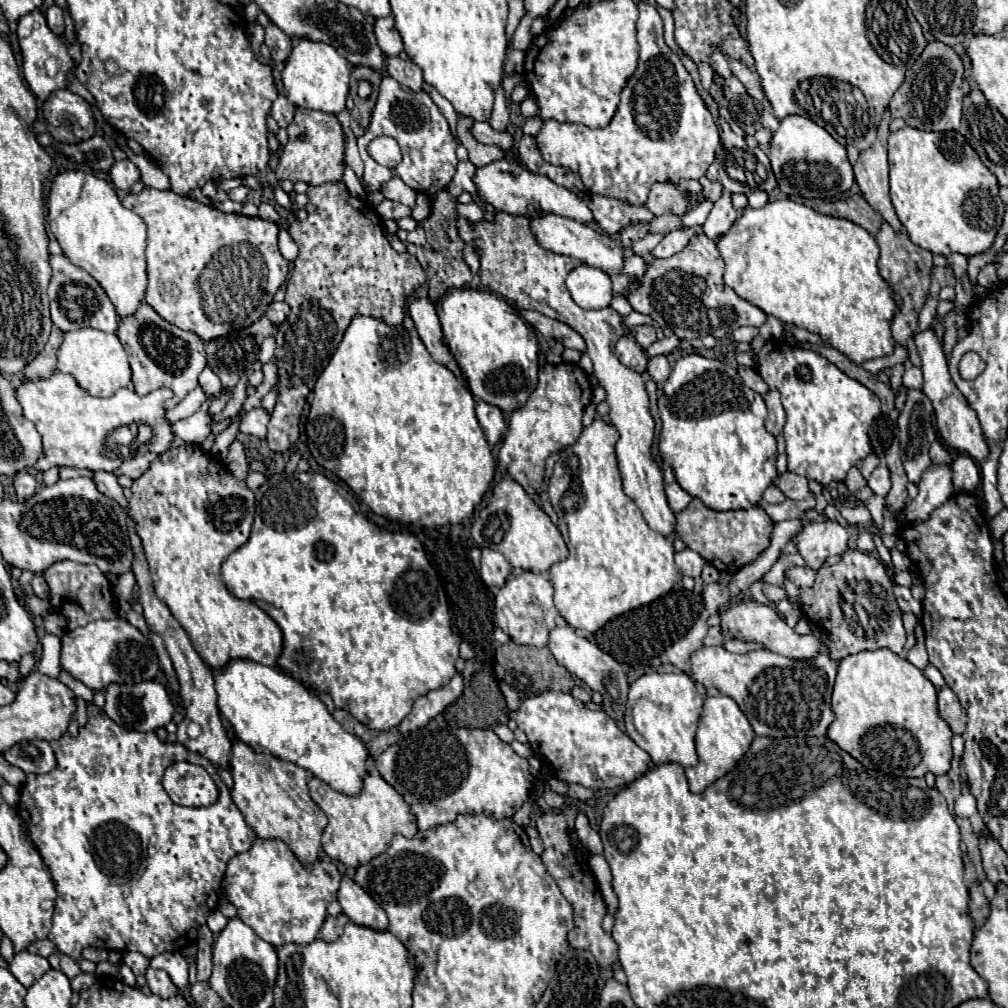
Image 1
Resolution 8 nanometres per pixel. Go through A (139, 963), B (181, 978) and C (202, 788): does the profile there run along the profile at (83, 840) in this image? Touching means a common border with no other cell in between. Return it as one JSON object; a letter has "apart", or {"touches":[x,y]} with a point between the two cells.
{"A":{"touches":[137,952]},"B":{"touches":[167,951]},"C":{"touches":[180,804]}}

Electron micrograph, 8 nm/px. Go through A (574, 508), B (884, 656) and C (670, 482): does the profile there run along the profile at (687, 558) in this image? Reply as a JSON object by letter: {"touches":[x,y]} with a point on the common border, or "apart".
{"A":{"touches":[676,564]},"B":"apart","C":"apart"}

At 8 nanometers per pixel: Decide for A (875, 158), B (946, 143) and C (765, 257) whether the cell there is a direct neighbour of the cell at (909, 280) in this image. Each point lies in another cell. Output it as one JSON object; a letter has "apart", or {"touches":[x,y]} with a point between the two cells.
{"A":{"touches":[892,228]},"B":{"touches":[916,244]},"C":{"touches":[890,287]}}

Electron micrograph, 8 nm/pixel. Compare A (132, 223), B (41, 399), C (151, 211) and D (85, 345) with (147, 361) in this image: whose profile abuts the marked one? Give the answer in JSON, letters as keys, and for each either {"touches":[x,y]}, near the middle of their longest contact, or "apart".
{"A":{"touches":[133,313]},"B":{"touches":[154,390]},"C":{"touches":[173,324]},"D":{"touches":[125,352]}}

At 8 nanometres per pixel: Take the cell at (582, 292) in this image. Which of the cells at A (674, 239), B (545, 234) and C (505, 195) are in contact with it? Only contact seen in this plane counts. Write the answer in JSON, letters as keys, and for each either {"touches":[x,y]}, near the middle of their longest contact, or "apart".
{"A":"apart","B":{"touches":[596,267]},"C":"apart"}

